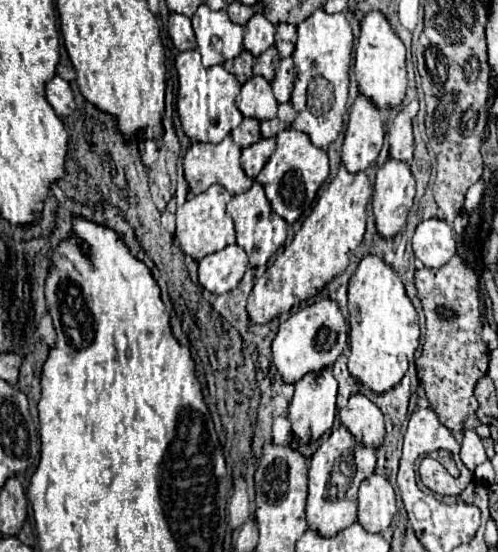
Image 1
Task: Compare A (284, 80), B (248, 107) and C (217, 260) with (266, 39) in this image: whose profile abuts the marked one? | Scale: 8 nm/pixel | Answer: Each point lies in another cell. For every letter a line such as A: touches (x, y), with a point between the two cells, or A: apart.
A: apart
B: apart
C: apart

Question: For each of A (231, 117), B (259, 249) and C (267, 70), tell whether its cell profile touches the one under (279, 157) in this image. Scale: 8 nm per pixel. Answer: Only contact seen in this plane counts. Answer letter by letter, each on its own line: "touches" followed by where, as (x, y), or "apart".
A: apart
B: touches (270, 203)
C: apart

